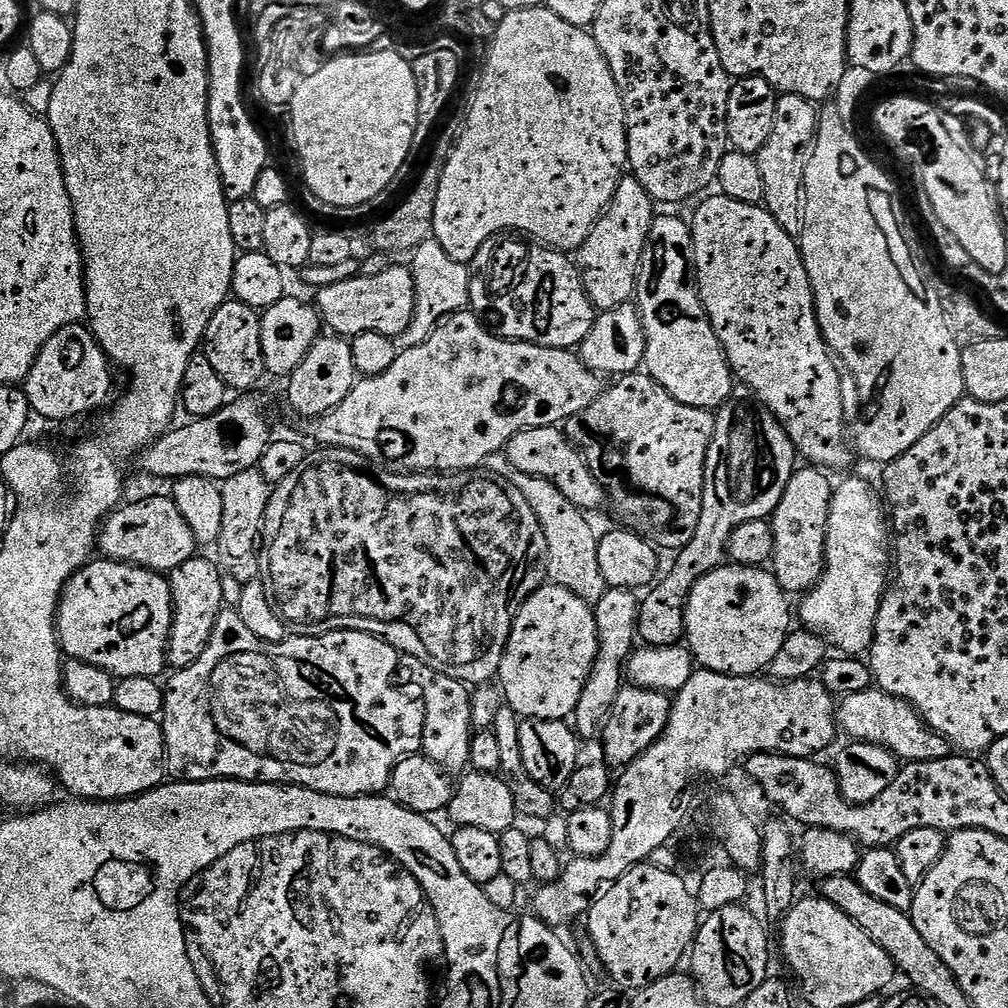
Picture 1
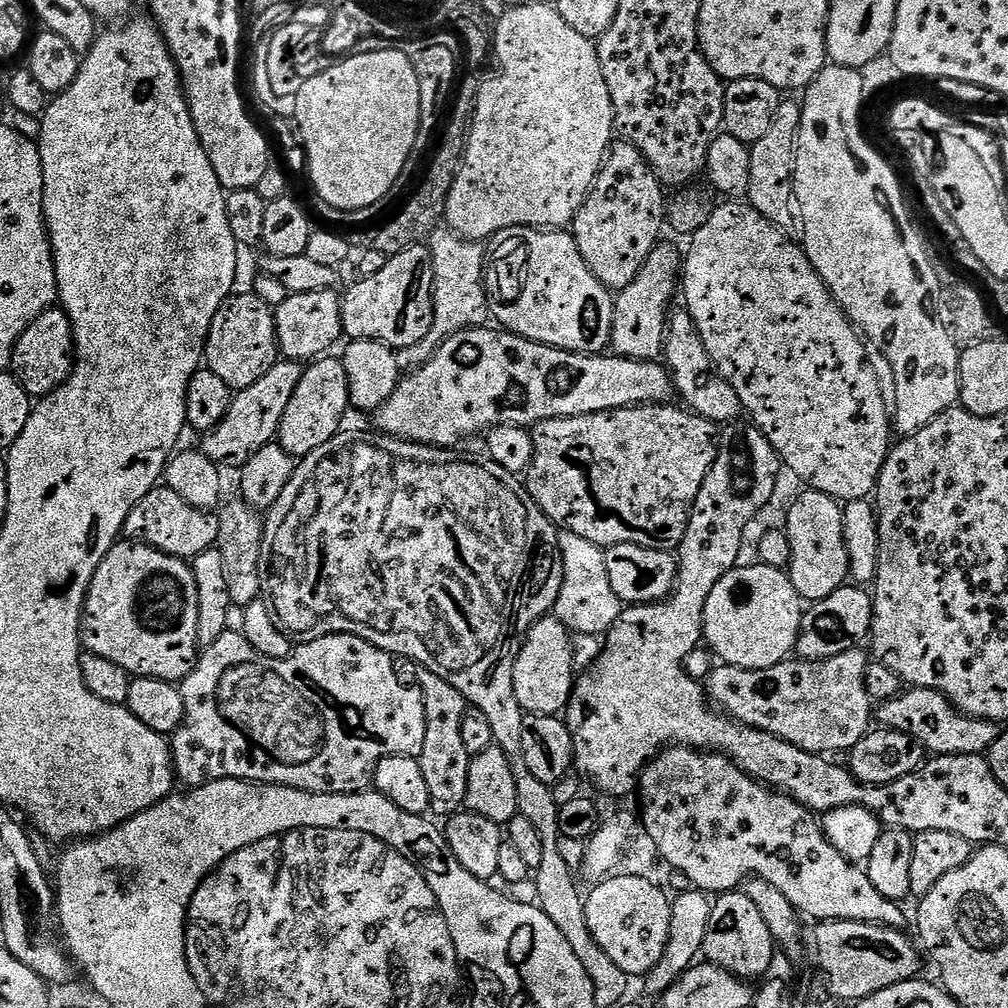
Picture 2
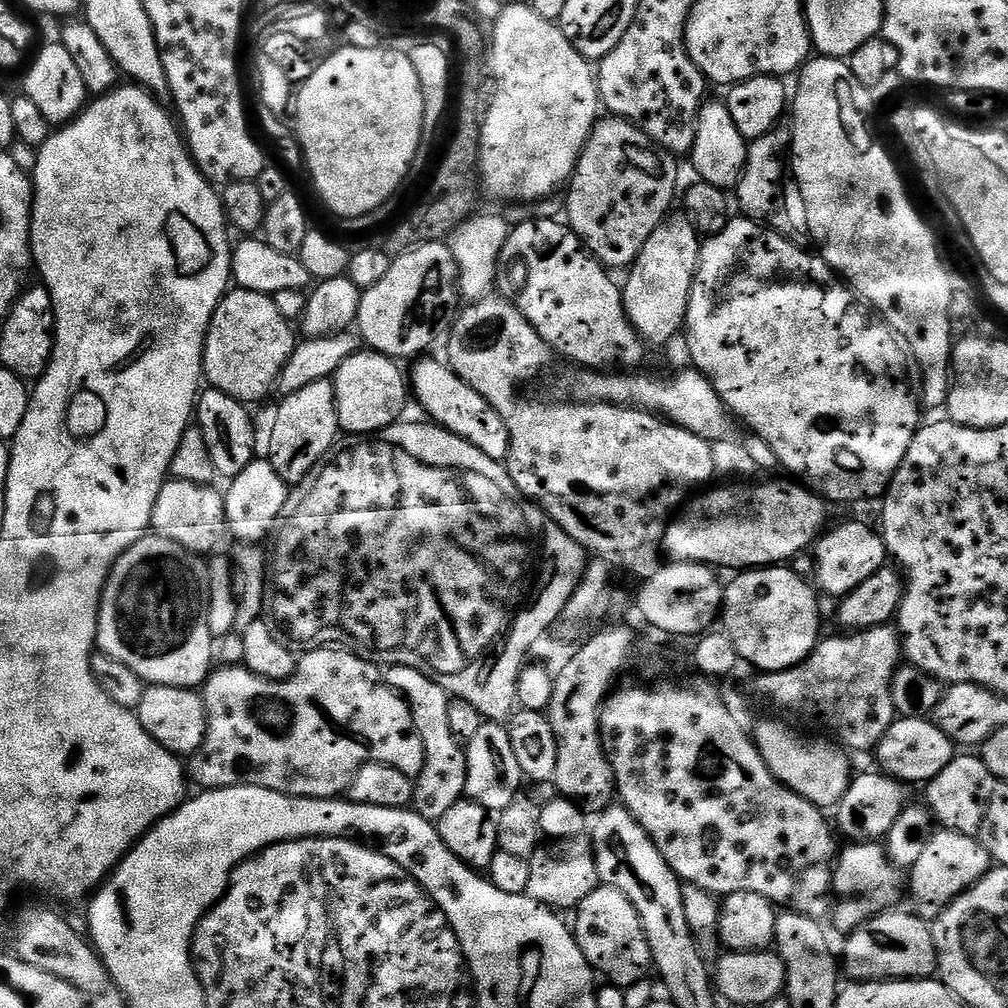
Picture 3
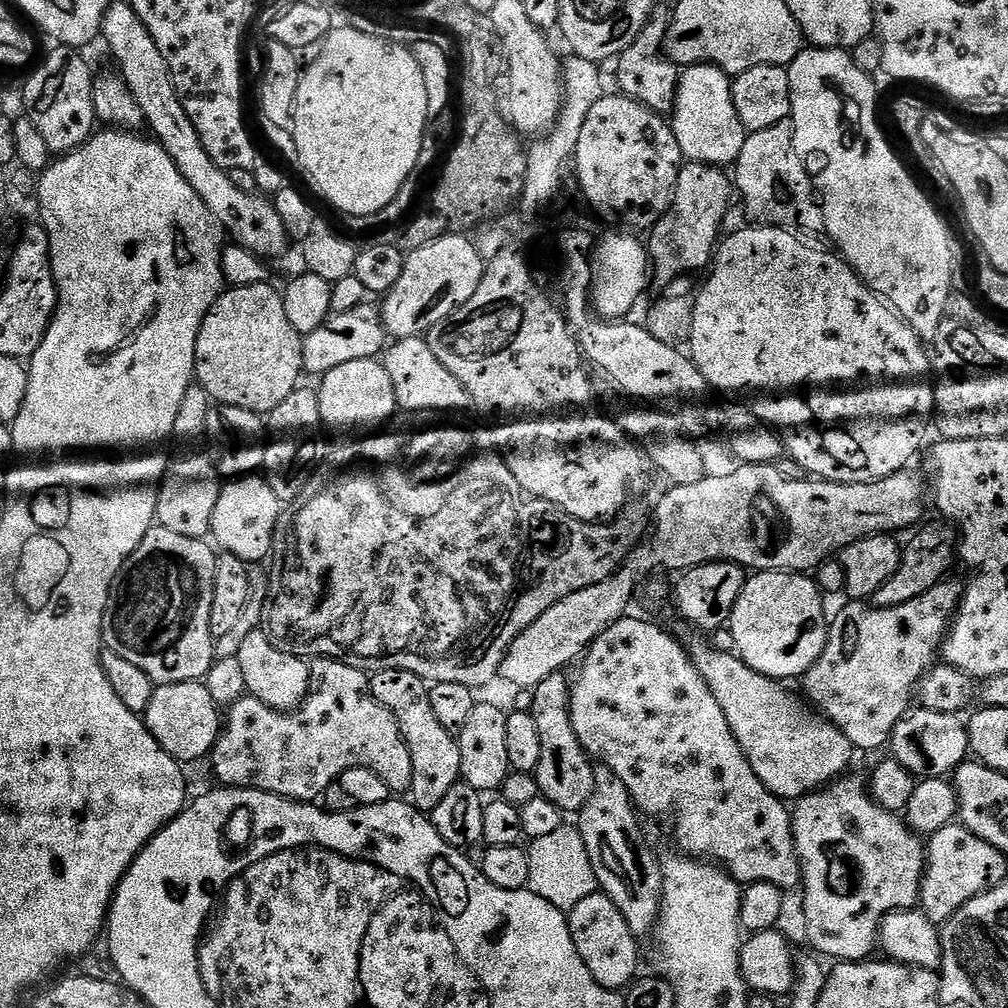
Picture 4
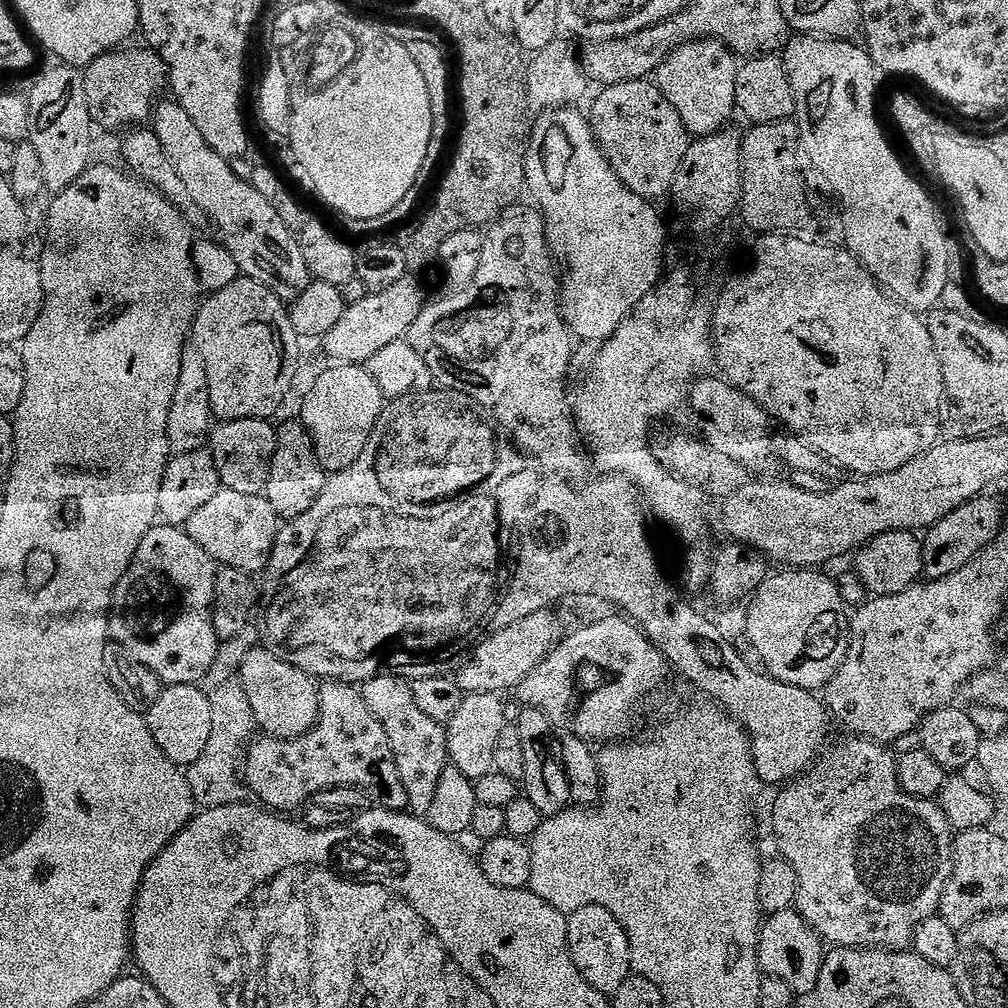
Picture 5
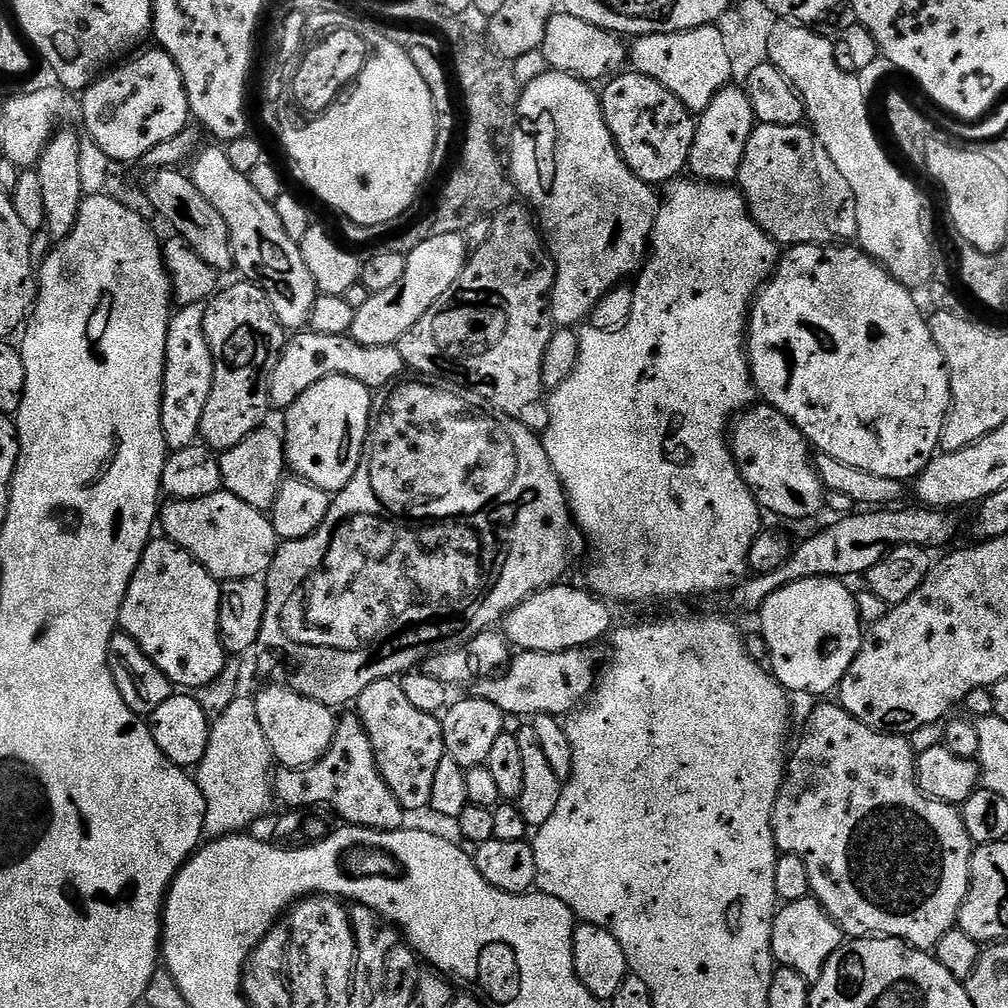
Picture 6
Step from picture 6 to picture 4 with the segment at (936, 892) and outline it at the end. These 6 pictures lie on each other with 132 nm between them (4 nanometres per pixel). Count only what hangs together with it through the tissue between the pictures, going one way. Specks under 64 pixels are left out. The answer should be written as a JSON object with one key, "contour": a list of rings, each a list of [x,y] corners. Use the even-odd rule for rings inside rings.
{"contour":[[[845,774],[831,784],[801,796],[795,801],[792,813],[792,837],[796,839],[796,857],[800,859],[800,878],[802,893],[804,892],[804,928],[808,931],[808,940],[821,957],[833,956],[836,962],[864,962],[877,951],[880,924],[885,916],[892,912],[912,910],[920,903],[920,887],[924,881],[924,866],[926,863],[926,844],[917,833],[908,827],[907,823],[897,813],[887,812],[883,806],[876,803],[870,795],[870,788],[853,774]]]}

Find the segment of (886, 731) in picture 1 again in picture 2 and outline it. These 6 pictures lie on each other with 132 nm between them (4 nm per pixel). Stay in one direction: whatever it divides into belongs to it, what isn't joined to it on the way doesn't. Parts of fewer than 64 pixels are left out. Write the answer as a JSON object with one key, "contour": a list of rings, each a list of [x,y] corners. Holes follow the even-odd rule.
{"contour":[[[909,687],[875,709],[875,719],[881,720],[889,732],[911,736],[925,753],[938,756],[979,756],[987,753],[992,743],[1000,737],[1002,728],[995,720],[979,720],[968,716],[933,688]]]}

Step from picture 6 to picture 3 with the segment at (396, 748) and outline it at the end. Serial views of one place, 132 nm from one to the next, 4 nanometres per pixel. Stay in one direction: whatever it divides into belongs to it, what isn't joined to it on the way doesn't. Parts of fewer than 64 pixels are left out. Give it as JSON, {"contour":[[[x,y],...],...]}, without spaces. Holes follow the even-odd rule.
{"contour":[[[390,664],[383,669],[383,674],[384,681],[395,692],[399,692],[408,703],[416,733],[418,738],[422,738],[424,765],[420,775],[414,780],[412,789],[414,810],[422,818],[433,822],[439,821],[441,814],[465,795],[464,787],[468,773],[465,745],[456,740],[454,734],[450,734],[450,722],[446,719],[450,697],[444,691],[444,685],[439,679],[427,676],[422,670],[414,670],[414,666]]]}

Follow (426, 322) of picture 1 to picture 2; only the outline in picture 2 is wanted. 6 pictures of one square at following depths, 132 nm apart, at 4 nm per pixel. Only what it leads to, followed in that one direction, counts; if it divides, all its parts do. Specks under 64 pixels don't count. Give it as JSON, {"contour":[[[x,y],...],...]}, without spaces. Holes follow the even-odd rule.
{"contour":[[[446,226],[438,227],[431,233],[426,247],[431,254],[432,304],[435,306],[435,318],[432,320],[430,333],[426,334],[422,342],[395,351],[395,361],[402,372],[420,368],[444,344],[446,338],[453,334],[468,328],[483,327],[487,323],[485,316],[488,310],[490,312],[483,284],[485,247],[479,241],[468,241]]]}

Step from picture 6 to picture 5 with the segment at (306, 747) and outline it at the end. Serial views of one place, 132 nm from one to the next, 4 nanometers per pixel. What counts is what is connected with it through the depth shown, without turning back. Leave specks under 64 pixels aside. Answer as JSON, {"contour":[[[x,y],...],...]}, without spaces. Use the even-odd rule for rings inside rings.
{"contour":[[[261,646],[246,654],[246,662],[242,662],[238,680],[246,690],[261,733],[277,736],[279,740],[293,740],[310,731],[320,717],[320,689],[317,681],[298,670],[298,666],[282,662],[282,658],[274,655],[269,648]]]}

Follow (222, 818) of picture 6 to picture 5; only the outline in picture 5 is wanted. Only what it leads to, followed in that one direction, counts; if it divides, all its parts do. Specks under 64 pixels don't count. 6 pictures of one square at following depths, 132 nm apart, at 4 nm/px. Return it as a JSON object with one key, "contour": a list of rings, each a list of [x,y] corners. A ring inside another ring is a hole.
{"contour":[[[235,680],[213,689],[210,698],[210,739],[206,742],[206,750],[202,750],[202,758],[198,758],[198,762],[189,764],[186,768],[188,785],[201,809],[239,804],[245,799],[246,785],[242,779],[244,757],[248,745],[258,732],[254,709],[251,708],[241,682]]]}

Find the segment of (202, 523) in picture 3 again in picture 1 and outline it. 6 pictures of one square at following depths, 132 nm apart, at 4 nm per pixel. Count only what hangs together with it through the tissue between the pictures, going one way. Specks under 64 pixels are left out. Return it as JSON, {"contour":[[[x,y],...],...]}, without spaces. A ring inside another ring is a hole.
{"contour":[[[171,495],[148,496],[145,500],[126,504],[117,507],[102,525],[98,548],[107,559],[148,568],[151,572],[170,574],[175,568],[182,566],[182,562],[197,555],[194,530],[190,530],[186,518],[182,518],[182,510],[178,510]]]}

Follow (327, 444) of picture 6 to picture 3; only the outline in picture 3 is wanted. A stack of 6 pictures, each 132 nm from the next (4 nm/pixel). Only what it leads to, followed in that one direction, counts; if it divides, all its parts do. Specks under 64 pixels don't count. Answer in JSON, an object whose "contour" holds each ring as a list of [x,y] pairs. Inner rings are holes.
{"contour":[[[361,350],[355,352],[342,366],[334,377],[336,385],[336,413],[341,429],[348,434],[367,434],[383,432],[391,424],[397,423],[410,400],[410,388],[406,383],[406,372],[399,368],[397,361],[390,356],[383,356],[381,352]]]}

